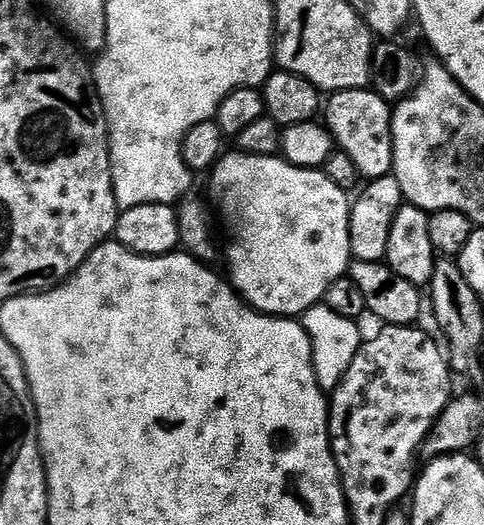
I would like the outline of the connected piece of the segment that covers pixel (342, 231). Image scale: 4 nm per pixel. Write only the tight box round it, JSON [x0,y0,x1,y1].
[208,151,350,317]

